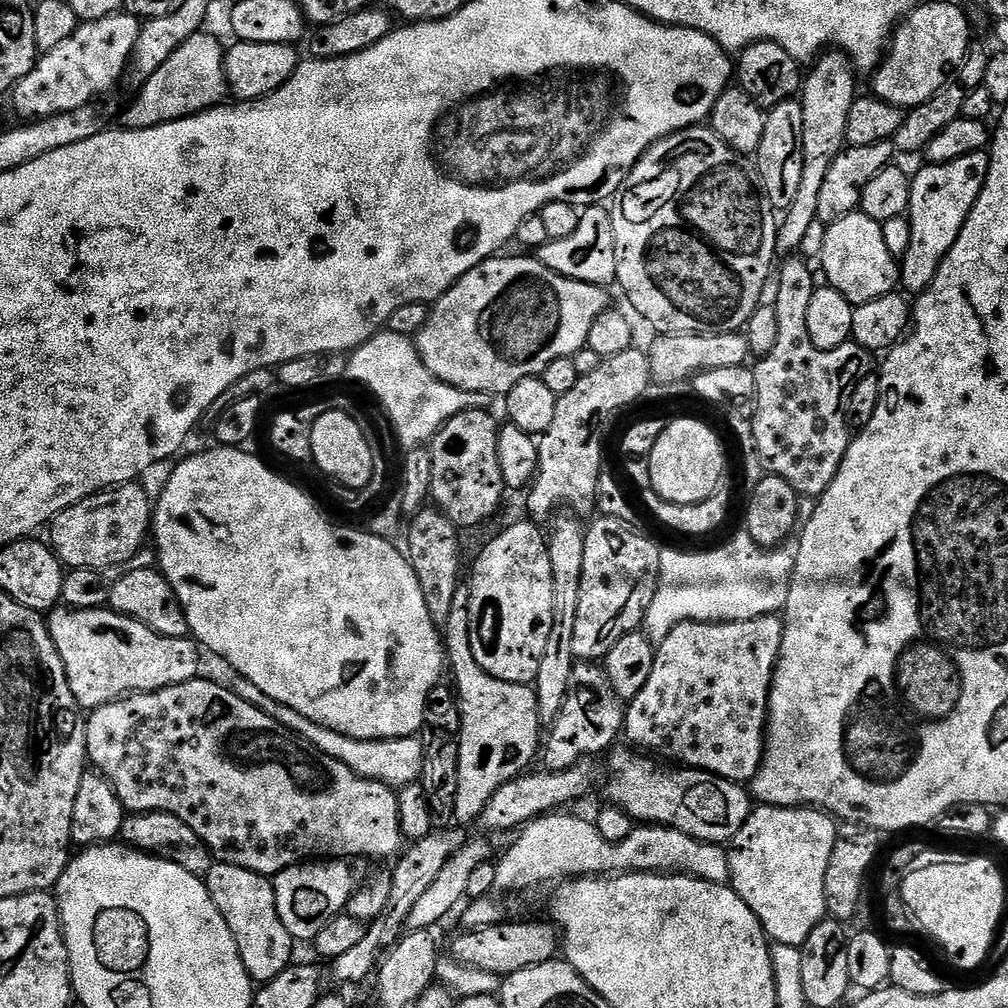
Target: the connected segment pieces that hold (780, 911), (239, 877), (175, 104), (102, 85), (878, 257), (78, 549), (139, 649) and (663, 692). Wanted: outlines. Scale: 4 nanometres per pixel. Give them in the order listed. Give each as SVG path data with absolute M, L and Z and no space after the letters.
M772 804L753 807L742 830L727 845L730 887L754 910L769 941L791 948L803 948L806 938L826 918L826 866L836 841L837 821L819 808L776 808Z
M216 862L207 874L206 883L214 906L218 906L218 914L226 918L226 926L230 926L234 942L238 942L238 954L250 978L260 986L278 978L293 963L294 941L290 930L282 926L282 918L278 918L278 902L274 902L272 880L242 866Z
M201 30L186 38L186 42L182 42L182 46L178 46L178 50L166 58L160 69L150 74L145 84L139 85L140 93L124 112L123 127L153 128L223 105L229 95L224 69L225 51L225 45L220 45L219 38L211 36L208 30Z
M124 12L83 21L74 34L62 42L62 46L54 46L54 50L43 53L37 59L34 70L18 81L10 93L13 110L20 118L31 122L99 101L99 96L114 91L116 83L129 71L140 26L141 21Z
M859 210L827 225L818 264L824 267L827 287L838 290L853 306L897 291L900 284L900 265L882 239L882 224Z
M139 483L121 484L118 488L107 488L105 492L94 494L66 510L62 510L53 518L50 525L52 540L50 547L65 569L74 568L99 568L109 570L115 564L127 565L134 558L137 551L145 547L150 536L152 526L153 501L148 500L148 492L139 488Z
M57 606L47 613L48 633L62 658L70 690L81 708L100 708L134 692L178 686L201 675L201 649L188 636L166 638L129 616L103 608Z
M774 615L723 622L681 620L673 625L664 641L656 644L654 667L650 670L650 678L646 678L646 686L642 686L627 705L623 735L629 736L637 749L657 752L652 754L665 756L660 757L665 761L686 768L700 768L727 780L751 782L764 757L768 695L780 657L784 621Z

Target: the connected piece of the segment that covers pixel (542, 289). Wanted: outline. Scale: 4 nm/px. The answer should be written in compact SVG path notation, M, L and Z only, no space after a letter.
M497 254L486 259L478 266L474 266L474 270L470 270L466 275L461 276L460 281L445 296L440 297L431 305L428 320L414 340L416 349L420 351L426 370L430 370L430 374L434 374L450 386L461 388L467 392L486 392L489 394L500 392L500 394L507 394L511 388L518 386L518 382L522 378L539 376L541 372L546 370L546 366L550 366L550 362L554 362L554 358L572 357L574 353L580 352L587 345L590 326L594 324L594 318L598 318L598 314L607 312L610 308L608 296L604 293L607 291L601 285L587 284L586 282L578 282L574 278L566 278L562 274L550 270L532 254L524 254L528 256L504 255Z

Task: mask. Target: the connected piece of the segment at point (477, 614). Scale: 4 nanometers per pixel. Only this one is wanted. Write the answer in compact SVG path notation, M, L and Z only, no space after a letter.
M523 518L517 524L504 528L484 549L472 568L468 629L474 658L486 674L502 682L531 685L538 674L550 626L554 626L554 578L550 570L550 547L539 523Z

